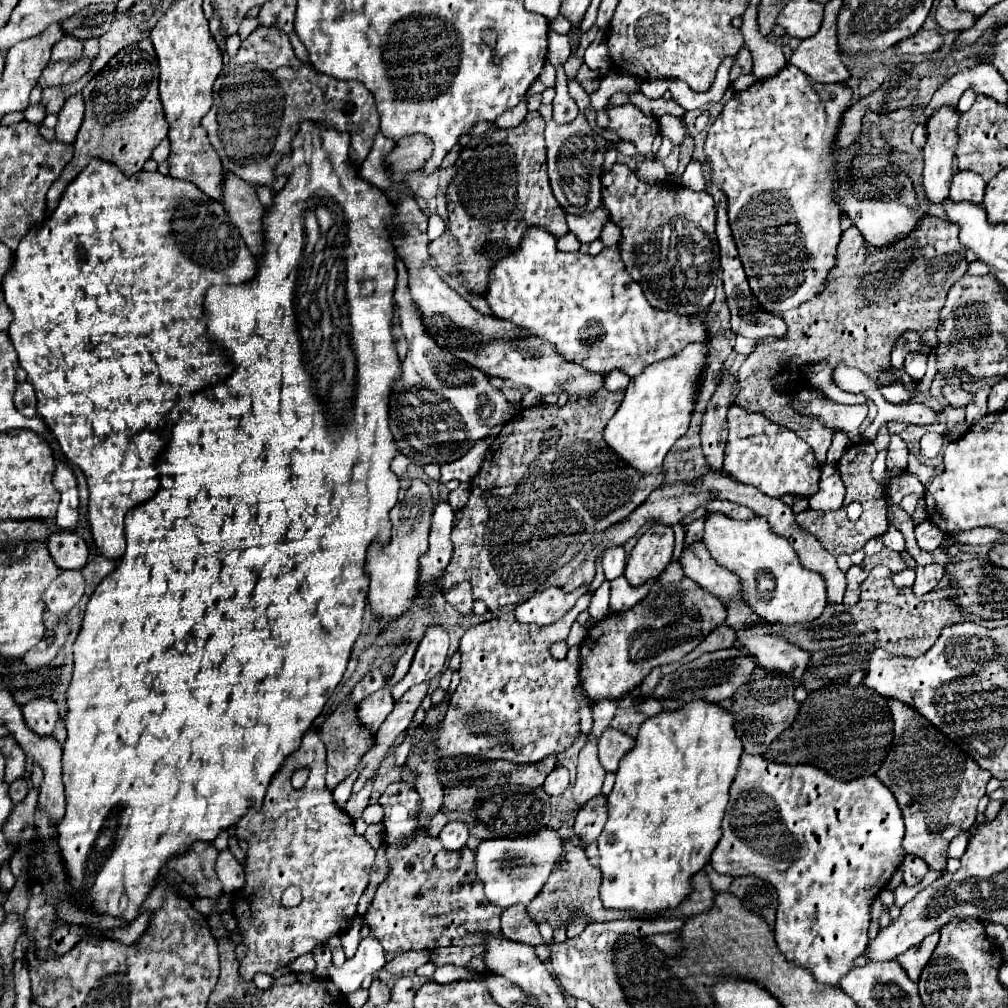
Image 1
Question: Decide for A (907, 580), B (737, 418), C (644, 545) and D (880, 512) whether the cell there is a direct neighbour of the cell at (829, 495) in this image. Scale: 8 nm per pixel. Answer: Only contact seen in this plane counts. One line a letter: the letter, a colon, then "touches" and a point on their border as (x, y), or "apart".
A: apart
B: touches (818, 481)
C: apart
D: touches (843, 496)

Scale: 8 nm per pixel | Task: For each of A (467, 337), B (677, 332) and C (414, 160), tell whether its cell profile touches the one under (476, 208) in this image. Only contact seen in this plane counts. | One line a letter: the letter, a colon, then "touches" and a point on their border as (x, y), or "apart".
A: touches (431, 261)
B: touches (523, 234)
C: apart

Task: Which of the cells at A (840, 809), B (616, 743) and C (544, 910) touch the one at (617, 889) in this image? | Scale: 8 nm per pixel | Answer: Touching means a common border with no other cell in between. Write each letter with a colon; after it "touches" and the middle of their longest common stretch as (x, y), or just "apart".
A: touches (726, 806)
B: touches (624, 755)
C: touches (603, 902)

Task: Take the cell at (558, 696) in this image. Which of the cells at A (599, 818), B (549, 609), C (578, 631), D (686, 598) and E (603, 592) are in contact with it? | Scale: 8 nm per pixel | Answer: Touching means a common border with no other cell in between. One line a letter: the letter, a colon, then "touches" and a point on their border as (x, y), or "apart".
A: apart
B: touches (550, 623)
C: touches (569, 630)
D: touches (578, 673)
E: touches (590, 600)

